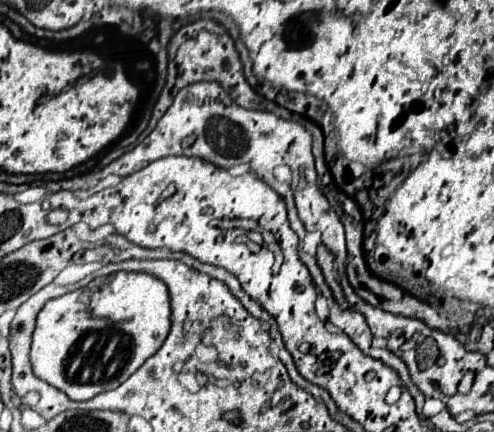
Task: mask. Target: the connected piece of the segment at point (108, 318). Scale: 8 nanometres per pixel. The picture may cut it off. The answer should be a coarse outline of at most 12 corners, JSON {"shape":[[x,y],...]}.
{"shape":[[98,277],[48,301],[34,375],[86,401],[162,347],[158,277]]}

